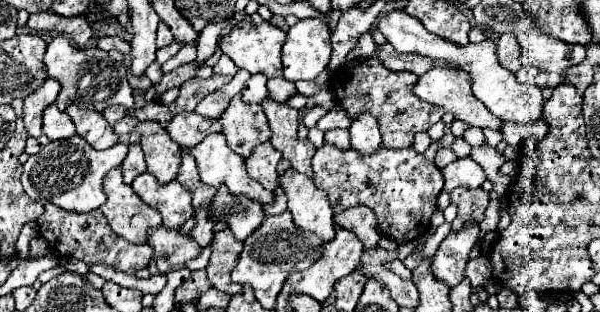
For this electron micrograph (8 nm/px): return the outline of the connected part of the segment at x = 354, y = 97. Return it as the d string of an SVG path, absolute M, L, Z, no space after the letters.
M362 59L352 65L344 65L332 77L332 89L340 107L348 113L350 119L358 119L362 113L370 113L372 117L376 117L382 133L382 143L386 149L404 149L412 145L414 133L426 131L444 115L442 107L428 105L412 93L414 79L414 73L390 71L382 67L378 59Z

